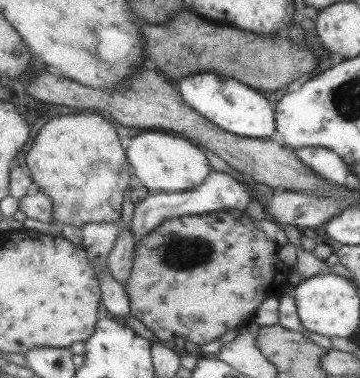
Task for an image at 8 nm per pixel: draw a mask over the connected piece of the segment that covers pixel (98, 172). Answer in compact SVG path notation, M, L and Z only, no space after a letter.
M72 114L50 120L36 136L34 146L26 154L26 162L37 185L36 191L46 194L52 202L52 223L72 224L78 228L90 222L111 222L121 220L124 193L128 190L132 172L127 154L120 145L114 121L107 115Z

